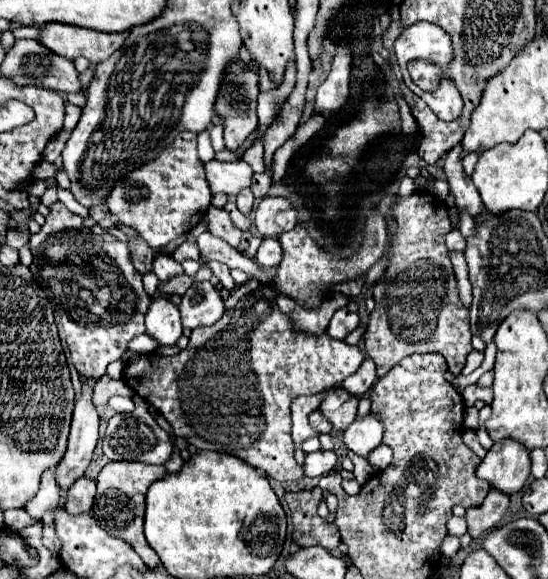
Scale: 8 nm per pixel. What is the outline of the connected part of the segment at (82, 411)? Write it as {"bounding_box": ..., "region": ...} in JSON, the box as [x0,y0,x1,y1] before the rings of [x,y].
{"bounding_box":[54,385,100,507],"region":[[[82,385],[82,393],[80,393],[80,399],[76,401],[74,415],[72,415],[66,455],[62,455],[62,463],[58,463],[54,471],[58,479],[58,487],[60,487],[60,507],[66,505],[66,495],[70,485],[76,479],[80,479],[86,467],[90,465],[92,453],[98,443],[98,423],[100,423],[100,417],[92,403],[92,387]]]}

